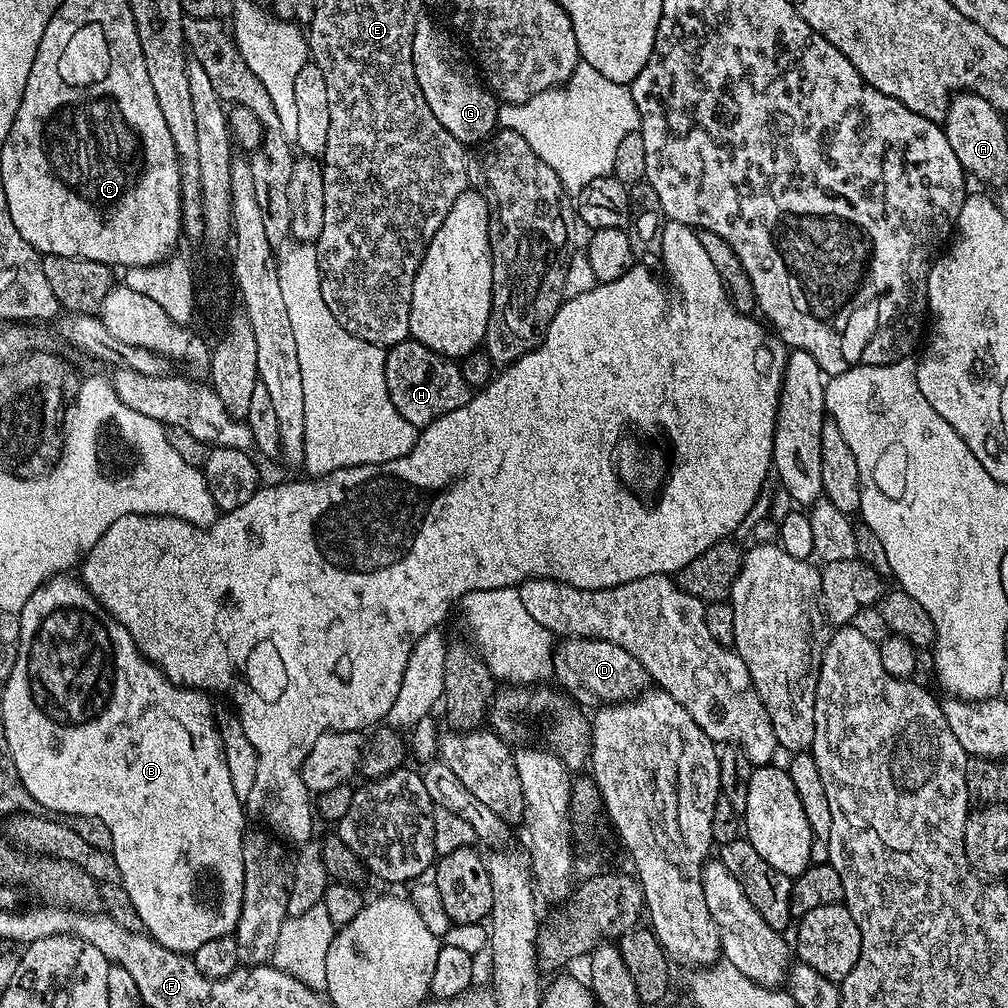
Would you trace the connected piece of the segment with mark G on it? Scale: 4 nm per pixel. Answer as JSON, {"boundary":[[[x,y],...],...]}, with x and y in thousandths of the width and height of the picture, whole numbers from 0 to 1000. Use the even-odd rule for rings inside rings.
{"boundary":[[[418,18],[413,21],[411,30],[411,73],[415,77],[415,85],[419,85],[419,93],[431,109],[431,117],[454,137],[462,145],[472,145],[484,138],[493,130],[494,100],[479,82],[474,81],[474,71],[460,61],[460,52],[448,41],[447,31],[439,32],[432,19]]]}

